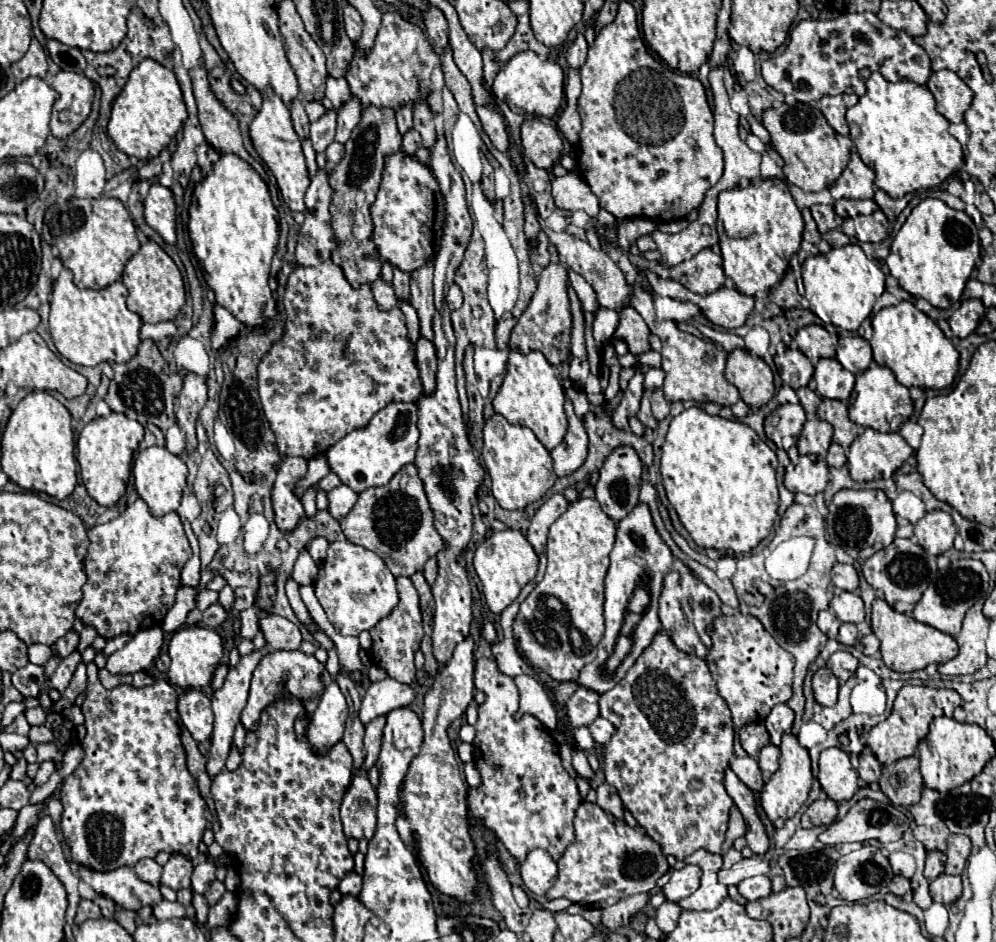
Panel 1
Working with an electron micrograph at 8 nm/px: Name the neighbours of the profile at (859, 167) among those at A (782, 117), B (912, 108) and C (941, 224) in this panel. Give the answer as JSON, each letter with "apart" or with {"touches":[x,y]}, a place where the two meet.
{"A":{"touches":[841,171]},"B":{"touches":[868,166]},"C":"apart"}

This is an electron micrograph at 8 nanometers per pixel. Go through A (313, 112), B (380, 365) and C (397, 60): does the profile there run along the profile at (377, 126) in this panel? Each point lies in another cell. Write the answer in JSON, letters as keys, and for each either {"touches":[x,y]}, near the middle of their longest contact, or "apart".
{"A":"apart","B":{"touches":[346,277]},"C":{"touches":[380,107]}}

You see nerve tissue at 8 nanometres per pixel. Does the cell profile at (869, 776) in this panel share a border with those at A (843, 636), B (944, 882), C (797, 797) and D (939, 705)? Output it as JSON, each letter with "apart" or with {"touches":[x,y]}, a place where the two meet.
{"A":"apart","B":"apart","C":"apart","D":{"touches":[874,754]}}

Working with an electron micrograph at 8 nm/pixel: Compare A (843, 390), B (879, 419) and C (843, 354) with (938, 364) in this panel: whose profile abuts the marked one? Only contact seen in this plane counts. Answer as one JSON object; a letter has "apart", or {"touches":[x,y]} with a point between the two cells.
{"A":"apart","B":{"touches":[893,374]},"C":{"touches":[871,351]}}

